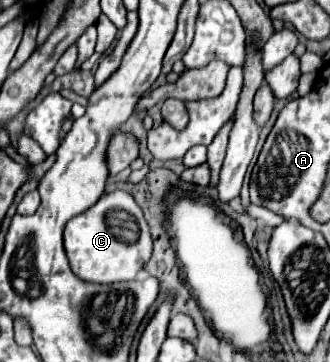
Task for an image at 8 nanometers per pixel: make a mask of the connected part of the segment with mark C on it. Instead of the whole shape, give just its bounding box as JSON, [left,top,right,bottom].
[64,190,152,284]

